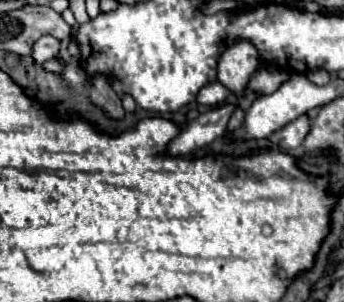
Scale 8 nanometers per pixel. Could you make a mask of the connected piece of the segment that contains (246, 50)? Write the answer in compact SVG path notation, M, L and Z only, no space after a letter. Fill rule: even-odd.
M236 42L232 50L224 50L218 66L218 82L222 82L232 94L244 96L252 74L260 68L260 58L250 42Z

